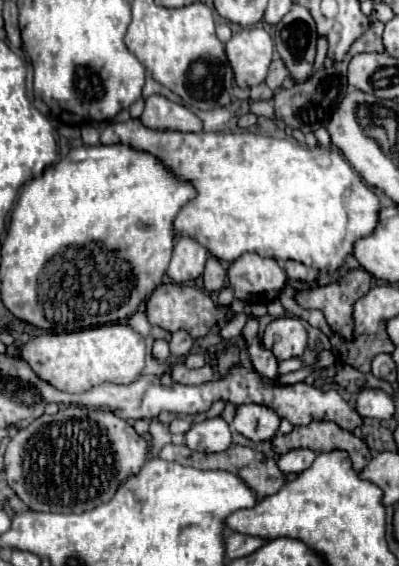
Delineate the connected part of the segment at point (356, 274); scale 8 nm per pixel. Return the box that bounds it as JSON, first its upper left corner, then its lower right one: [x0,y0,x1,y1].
[296,269,370,337]

